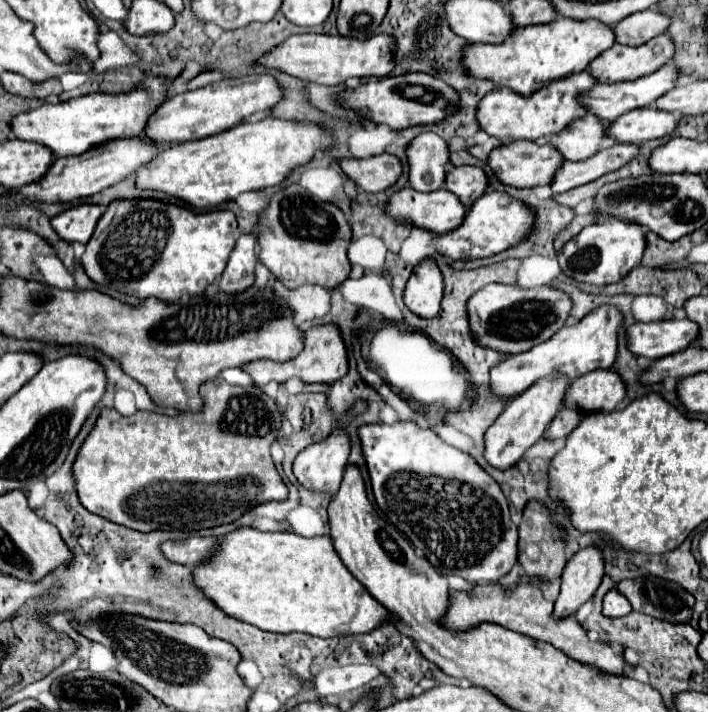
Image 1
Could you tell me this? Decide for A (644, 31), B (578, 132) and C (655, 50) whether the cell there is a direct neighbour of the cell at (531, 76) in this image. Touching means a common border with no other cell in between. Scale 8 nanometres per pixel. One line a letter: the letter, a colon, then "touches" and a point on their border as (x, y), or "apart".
A: touches (612, 34)
B: apart
C: touches (599, 54)

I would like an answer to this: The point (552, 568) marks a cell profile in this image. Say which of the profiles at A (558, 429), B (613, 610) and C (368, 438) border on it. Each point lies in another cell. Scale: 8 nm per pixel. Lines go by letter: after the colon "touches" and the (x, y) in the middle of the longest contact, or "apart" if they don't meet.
A: apart
B: apart
C: touches (517, 545)

